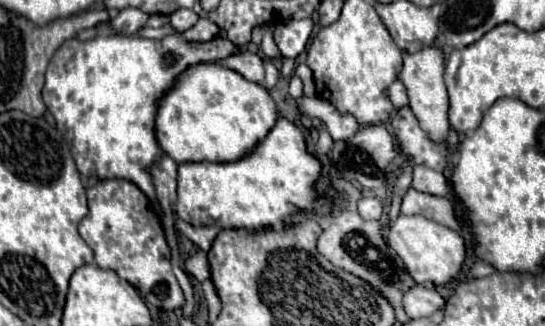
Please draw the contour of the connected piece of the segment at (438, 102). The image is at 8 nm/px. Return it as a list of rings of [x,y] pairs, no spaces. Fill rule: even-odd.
[[[424,47],[420,53],[404,53],[404,67],[400,71],[400,81],[408,89],[408,99],[410,99],[410,109],[420,121],[420,127],[426,131],[426,135],[436,141],[444,143],[448,133],[450,133],[450,121],[448,121],[448,91],[442,79],[444,73],[444,55],[436,47]]]

